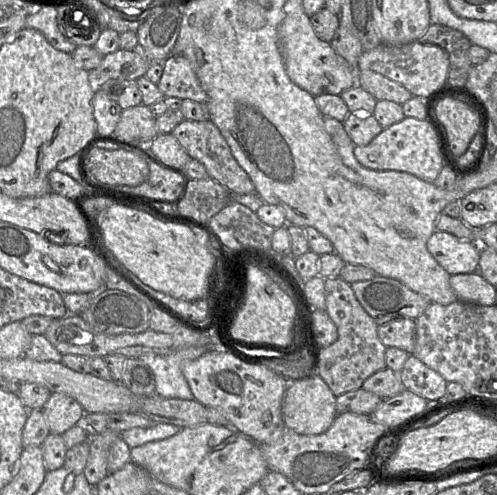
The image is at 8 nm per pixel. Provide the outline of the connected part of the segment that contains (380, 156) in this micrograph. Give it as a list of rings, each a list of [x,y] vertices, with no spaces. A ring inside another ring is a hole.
[[[404,117],[401,121],[383,129],[366,146],[355,146],[355,158],[372,170],[394,170],[413,174],[419,179],[433,183],[444,167],[431,125],[425,119]]]

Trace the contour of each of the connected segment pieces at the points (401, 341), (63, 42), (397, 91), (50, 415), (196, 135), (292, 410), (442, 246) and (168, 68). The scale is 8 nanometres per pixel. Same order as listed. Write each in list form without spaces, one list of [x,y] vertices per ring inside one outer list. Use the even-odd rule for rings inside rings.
[[[395,318],[378,326],[377,333],[386,347],[397,347],[413,355],[416,343],[416,320]]]
[[[45,6],[33,9],[27,15],[25,27],[39,30],[55,49],[71,54],[77,46],[66,39],[57,24],[57,8]]]
[[[358,70],[357,85],[372,94],[376,100],[388,100],[402,105],[413,95],[400,83],[371,70]]]
[[[52,393],[42,412],[50,433],[58,435],[77,424],[82,424],[86,414],[79,402],[64,393]]]
[[[184,119],[171,132],[188,155],[201,162],[208,176],[226,187],[231,194],[255,193],[255,186],[249,175],[238,164],[218,127],[210,120],[193,121]]]
[[[316,373],[290,382],[282,401],[282,417],[285,427],[302,435],[324,433],[338,415],[336,398],[324,380]]]
[[[436,230],[427,241],[427,249],[450,275],[478,271],[480,245],[475,240],[462,240],[448,232]]]
[[[169,55],[162,63],[163,73],[157,87],[164,96],[189,99],[205,106],[207,95],[189,61],[182,55]]]

